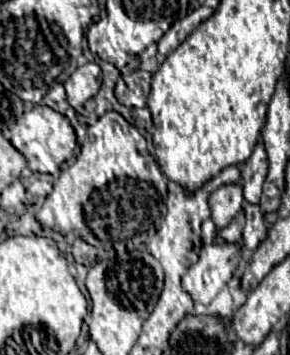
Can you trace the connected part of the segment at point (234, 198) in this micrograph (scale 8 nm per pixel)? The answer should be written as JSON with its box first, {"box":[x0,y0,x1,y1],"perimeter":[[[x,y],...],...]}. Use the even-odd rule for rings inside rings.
{"box":[209,184,243,228],"perimeter":[[[223,184],[209,196],[209,208],[211,208],[211,218],[217,224],[217,228],[227,226],[235,214],[243,206],[243,194],[239,184]]]}

